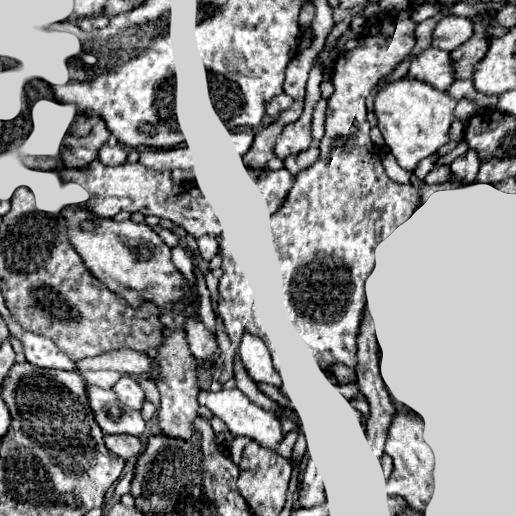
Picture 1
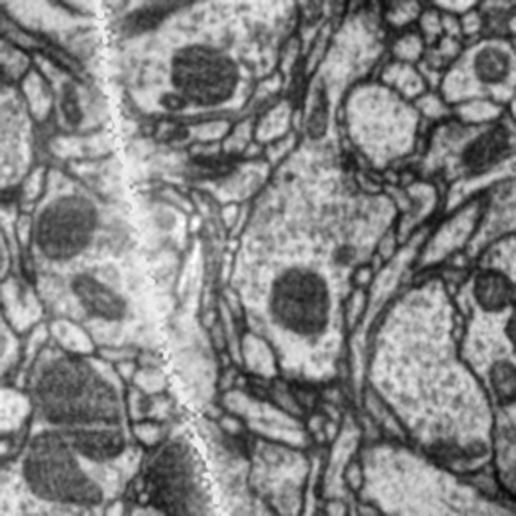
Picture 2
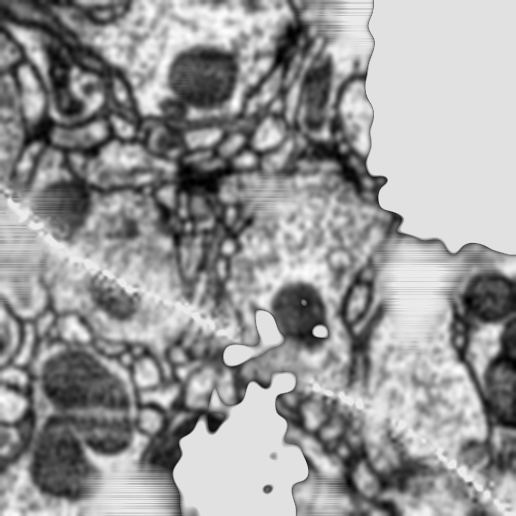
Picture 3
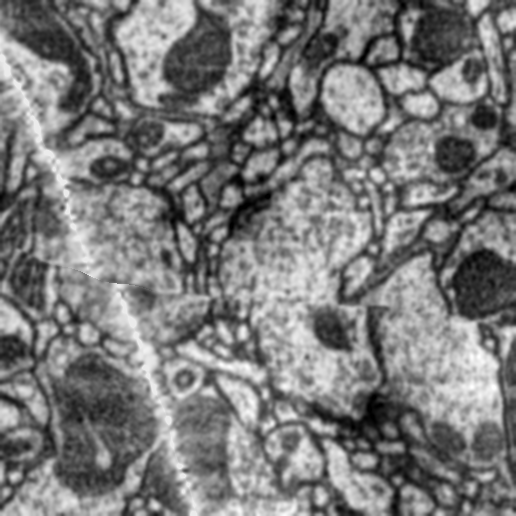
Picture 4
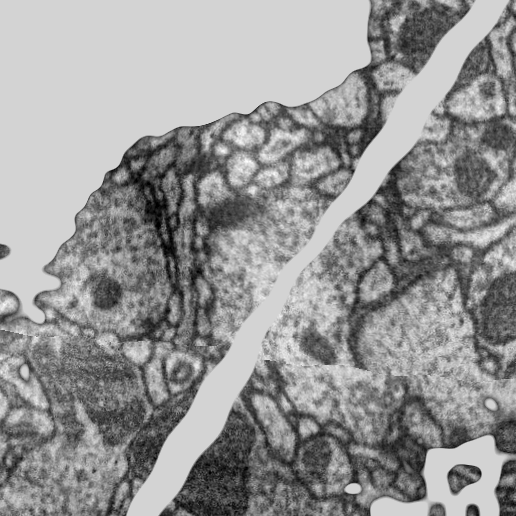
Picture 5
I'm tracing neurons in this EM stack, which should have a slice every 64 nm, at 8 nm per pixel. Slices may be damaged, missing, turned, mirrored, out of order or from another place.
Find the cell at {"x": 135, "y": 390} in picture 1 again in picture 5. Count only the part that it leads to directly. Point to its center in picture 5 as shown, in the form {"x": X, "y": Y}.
{"x": 138, "y": 348}

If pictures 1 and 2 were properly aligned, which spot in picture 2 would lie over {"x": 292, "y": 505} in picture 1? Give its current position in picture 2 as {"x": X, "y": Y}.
{"x": 311, "y": 500}

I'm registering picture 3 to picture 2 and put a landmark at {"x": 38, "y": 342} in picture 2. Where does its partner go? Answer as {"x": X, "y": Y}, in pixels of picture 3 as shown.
{"x": 42, "y": 336}

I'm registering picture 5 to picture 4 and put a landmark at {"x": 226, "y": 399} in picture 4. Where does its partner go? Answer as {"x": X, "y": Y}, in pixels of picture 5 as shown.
{"x": 249, "y": 415}

